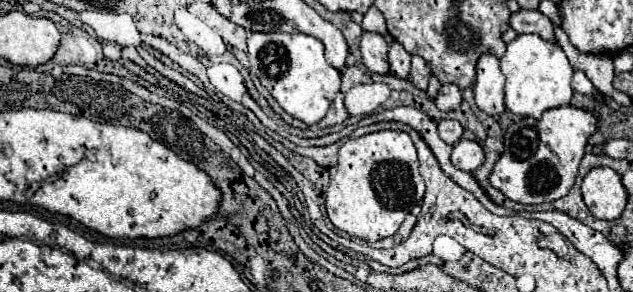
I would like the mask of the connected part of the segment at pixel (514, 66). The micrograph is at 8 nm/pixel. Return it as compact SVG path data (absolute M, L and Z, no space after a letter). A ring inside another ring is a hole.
M519 34L511 44L507 44L507 52L501 58L501 72L507 78L505 106L513 114L533 116L539 120L545 110L567 106L573 96L573 68L565 52L559 44L547 42L537 34Z

